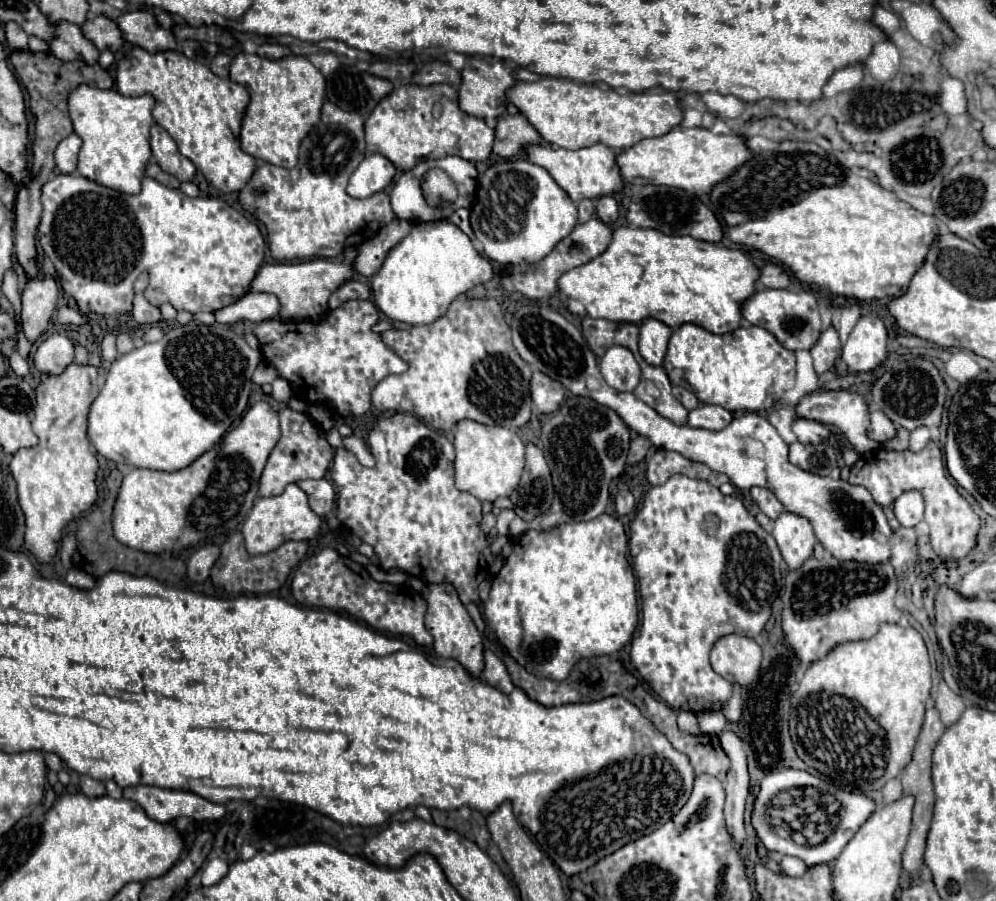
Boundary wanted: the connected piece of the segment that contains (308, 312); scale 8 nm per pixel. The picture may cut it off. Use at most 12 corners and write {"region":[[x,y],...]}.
{"region":[[356,248],[260,266],[250,292],[274,294],[284,320],[320,320],[354,276]]}

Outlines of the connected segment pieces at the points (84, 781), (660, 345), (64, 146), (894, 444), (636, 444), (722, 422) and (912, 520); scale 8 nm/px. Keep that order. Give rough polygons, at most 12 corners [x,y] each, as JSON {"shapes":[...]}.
{"shapes":[[[80,778],[80,790],[88,798],[106,794],[104,782]],[[654,318],[640,326],[640,354],[662,366],[672,330]],[[70,134],[54,152],[56,166],[64,174],[76,172],[80,144]],[[898,426],[896,436],[884,444],[886,450],[906,450],[908,430]],[[636,436],[628,454],[628,468],[640,462],[648,450],[650,440]],[[716,404],[690,410],[688,426],[722,430],[734,414]],[[918,490],[904,492],[894,502],[902,526],[916,526],[924,516]]]}

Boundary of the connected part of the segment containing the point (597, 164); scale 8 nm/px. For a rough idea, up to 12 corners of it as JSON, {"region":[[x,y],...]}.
{"region":[[526,144],[574,202],[624,186],[604,144],[580,150]]}

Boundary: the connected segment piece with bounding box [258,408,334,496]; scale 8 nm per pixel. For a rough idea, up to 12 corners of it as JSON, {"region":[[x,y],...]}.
{"region":[[280,410],[282,436],[260,496],[302,478],[324,478],[334,458],[304,412]]}

